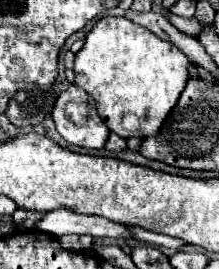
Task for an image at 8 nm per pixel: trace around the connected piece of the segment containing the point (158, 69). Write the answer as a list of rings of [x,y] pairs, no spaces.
[[[102,18],[86,36],[84,48],[76,54],[74,62],[74,84],[90,94],[96,102],[98,114],[110,132],[116,132],[122,138],[138,136],[148,138],[158,134],[162,122],[176,106],[186,82],[188,82],[188,58],[170,42],[160,40],[146,28],[126,20],[126,18]]]

